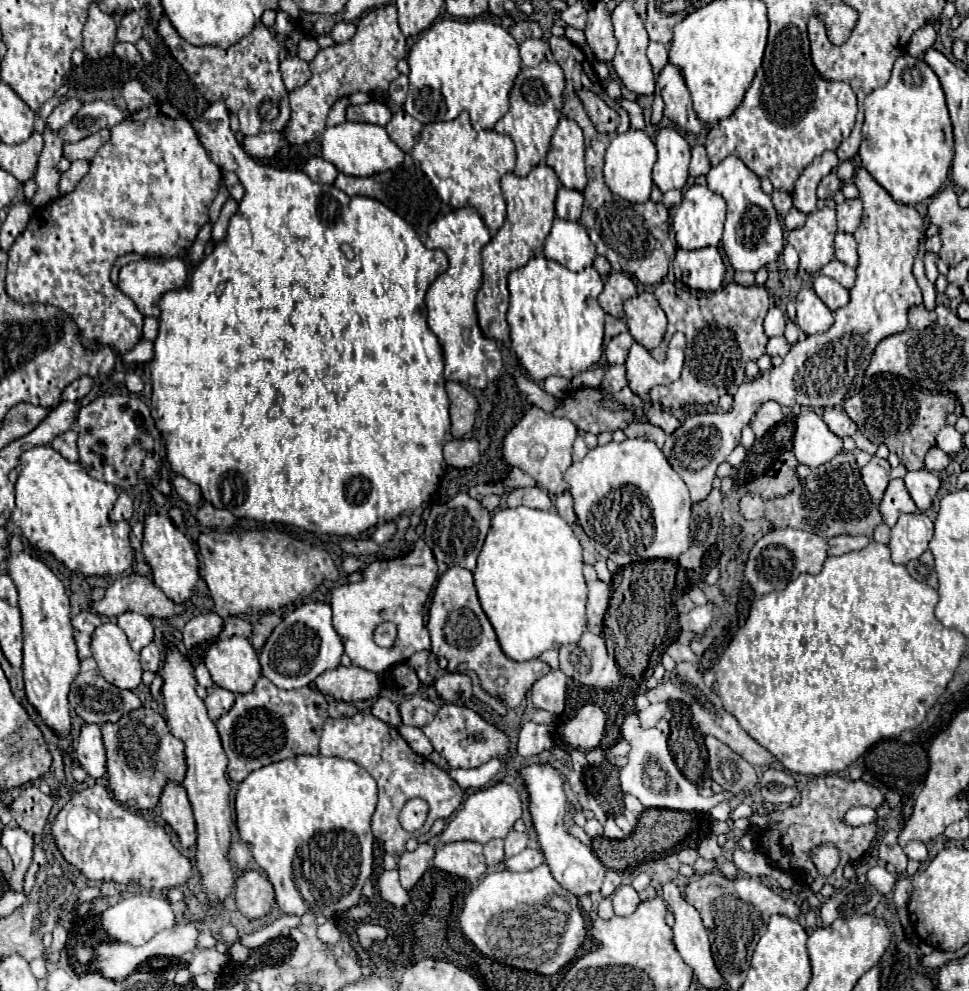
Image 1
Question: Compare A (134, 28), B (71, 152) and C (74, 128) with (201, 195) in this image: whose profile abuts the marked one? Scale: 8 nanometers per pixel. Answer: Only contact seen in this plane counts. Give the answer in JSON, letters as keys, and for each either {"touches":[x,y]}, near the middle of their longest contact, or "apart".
{"A":"apart","B":{"touches":[102,145]},"C":{"touches":[120,121]}}

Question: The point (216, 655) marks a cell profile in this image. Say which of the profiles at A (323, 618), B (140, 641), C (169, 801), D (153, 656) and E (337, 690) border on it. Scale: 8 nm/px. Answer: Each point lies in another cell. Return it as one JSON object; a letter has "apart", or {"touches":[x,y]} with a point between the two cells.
{"A":{"touches":[258,662]},"B":"apart","C":"apart","D":"apart","E":"apart"}

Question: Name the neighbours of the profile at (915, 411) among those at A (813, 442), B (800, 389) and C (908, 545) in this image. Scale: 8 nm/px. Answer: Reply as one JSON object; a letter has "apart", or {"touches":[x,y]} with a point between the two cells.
{"A":"apart","B":{"touches":[854,392]},"C":"apart"}

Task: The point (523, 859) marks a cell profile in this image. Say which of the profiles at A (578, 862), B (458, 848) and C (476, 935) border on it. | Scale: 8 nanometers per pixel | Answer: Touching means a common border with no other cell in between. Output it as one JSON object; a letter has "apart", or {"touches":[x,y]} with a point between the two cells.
{"A":{"touches":[543,853]},"B":"apart","C":{"touches":[521,871]}}

